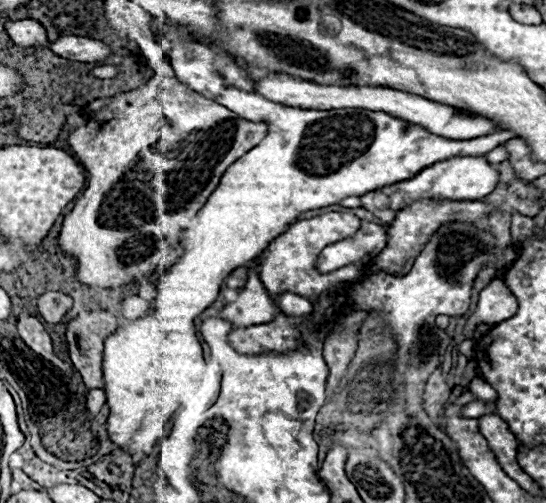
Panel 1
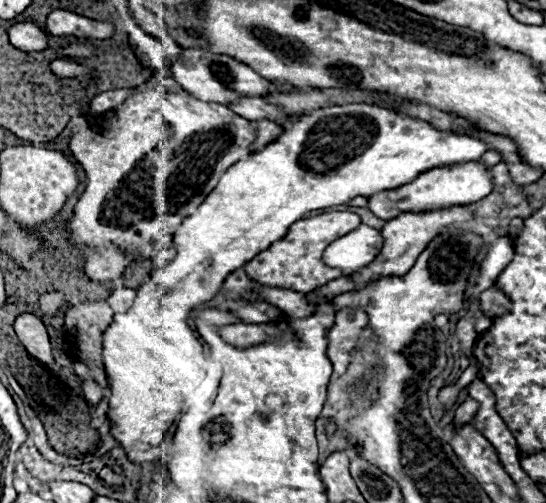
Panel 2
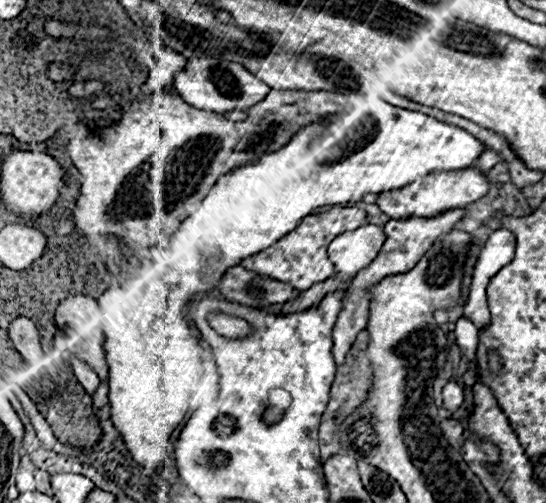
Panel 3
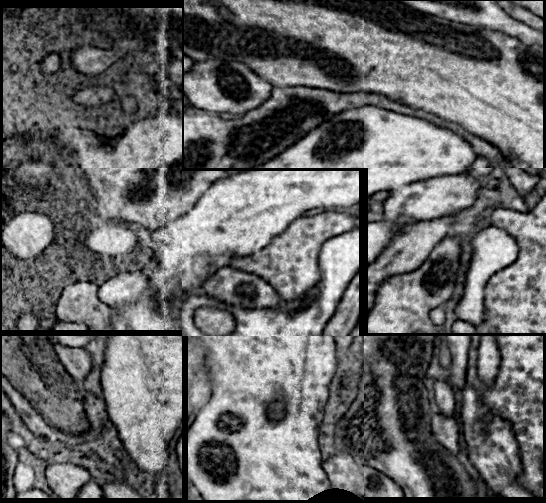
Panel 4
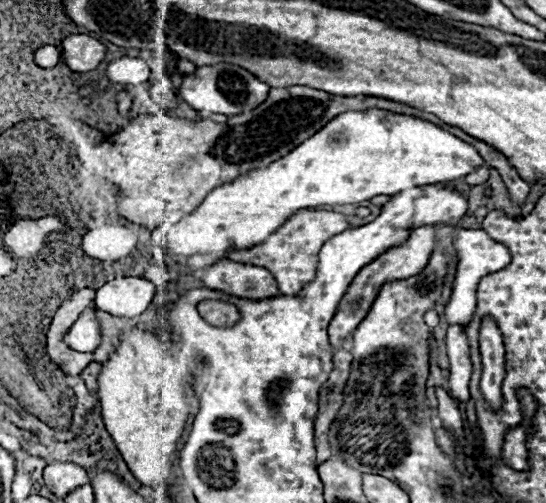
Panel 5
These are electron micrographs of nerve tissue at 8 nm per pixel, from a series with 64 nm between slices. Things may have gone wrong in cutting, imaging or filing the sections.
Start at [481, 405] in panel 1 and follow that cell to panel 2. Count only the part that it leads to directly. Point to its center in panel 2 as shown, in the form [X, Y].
[467, 411]

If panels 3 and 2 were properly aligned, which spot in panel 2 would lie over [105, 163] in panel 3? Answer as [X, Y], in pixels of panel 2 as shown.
[108, 160]

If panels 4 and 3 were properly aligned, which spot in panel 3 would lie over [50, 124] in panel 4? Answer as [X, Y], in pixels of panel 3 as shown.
[45, 120]

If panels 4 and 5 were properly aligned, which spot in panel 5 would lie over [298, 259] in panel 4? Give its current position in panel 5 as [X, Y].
[303, 257]

